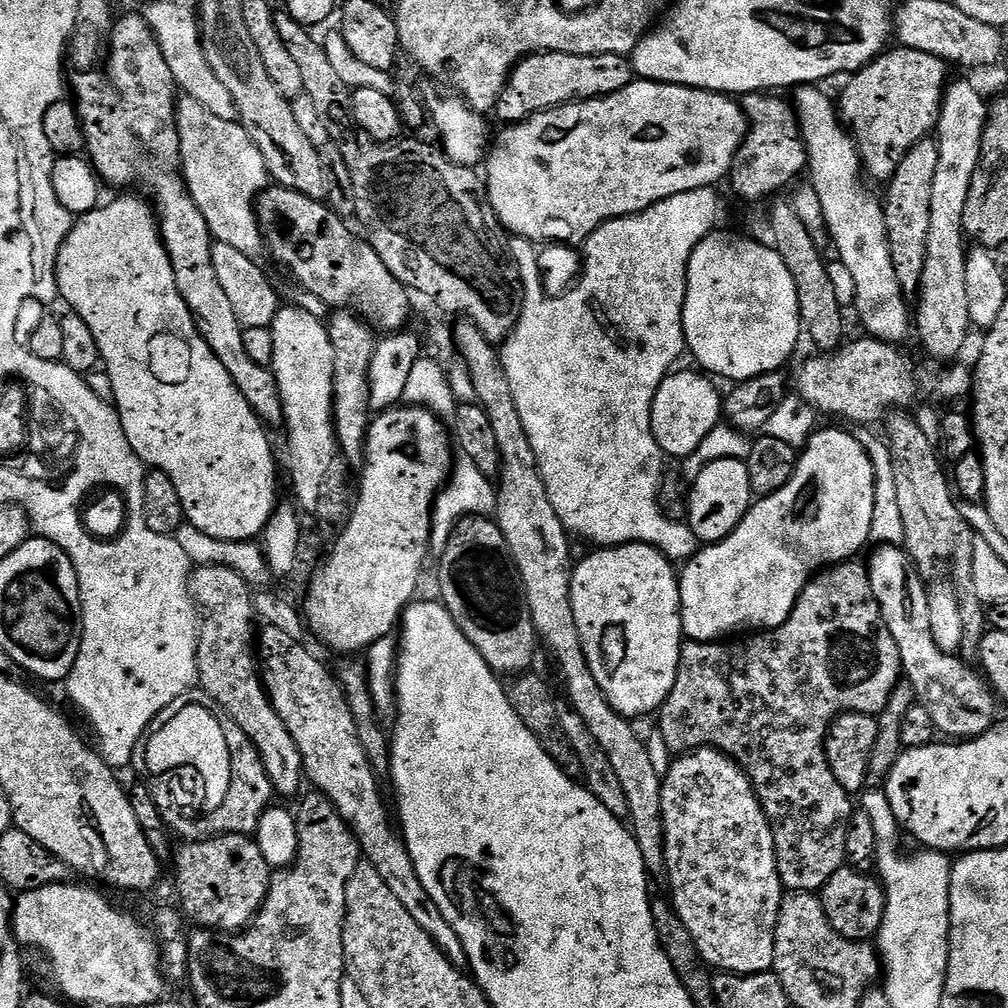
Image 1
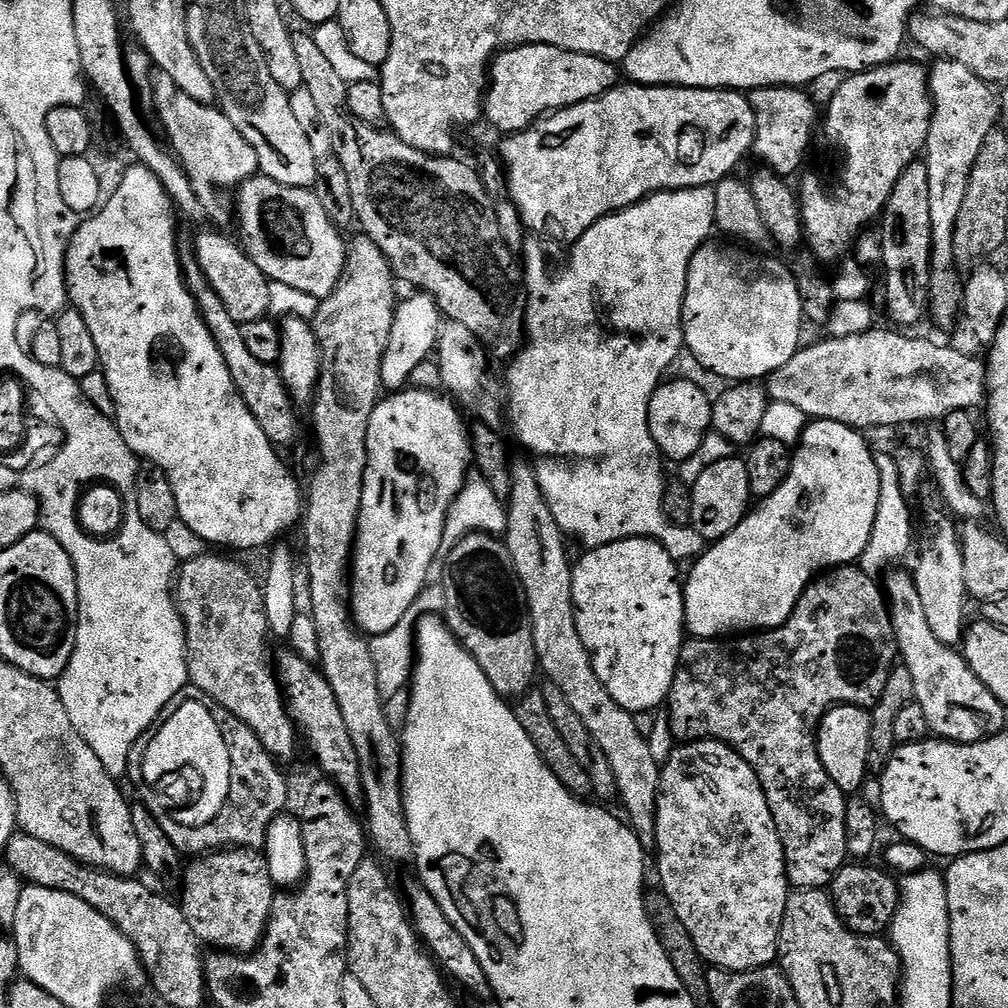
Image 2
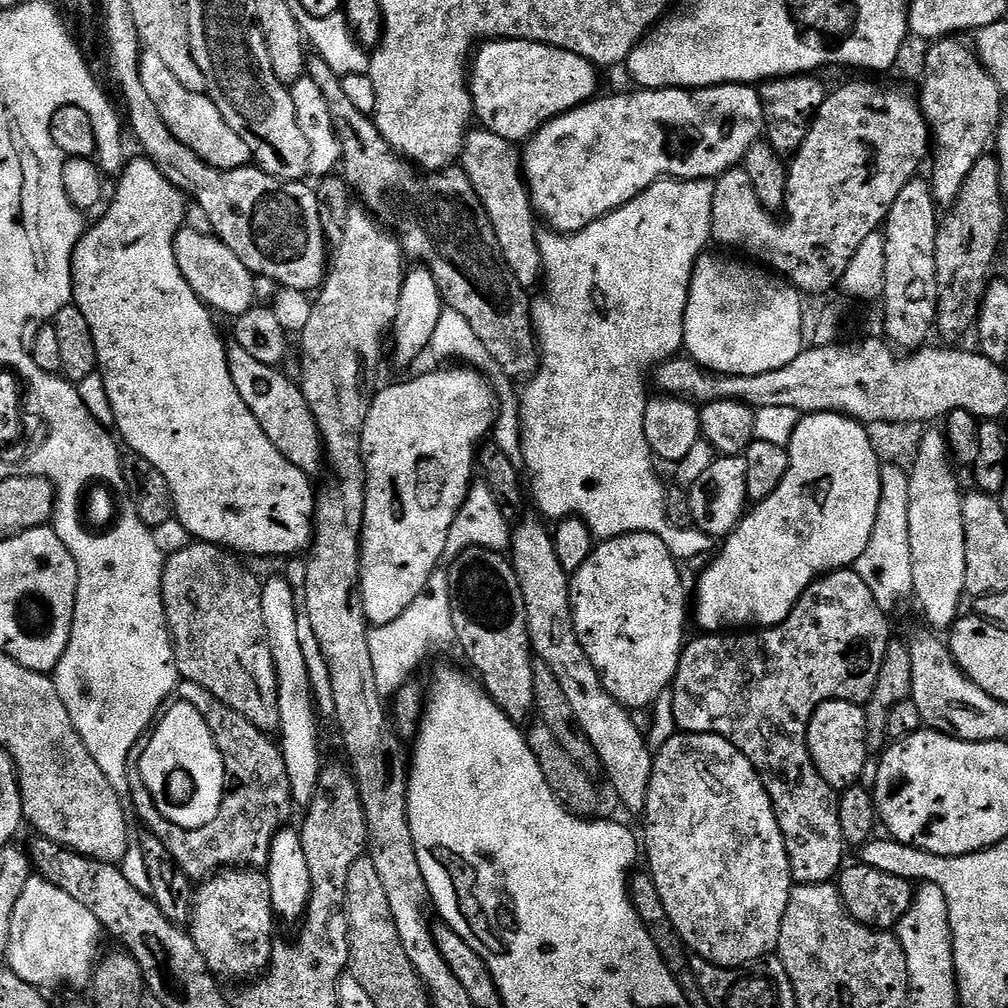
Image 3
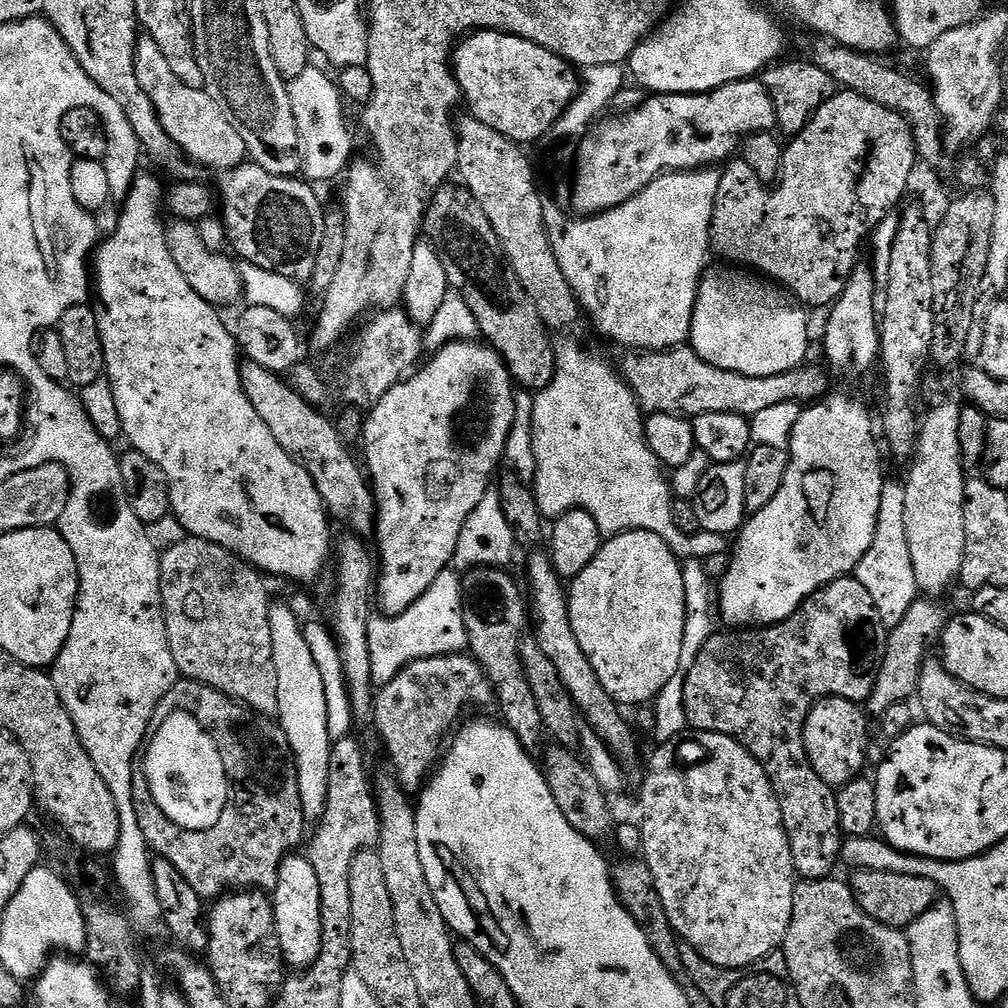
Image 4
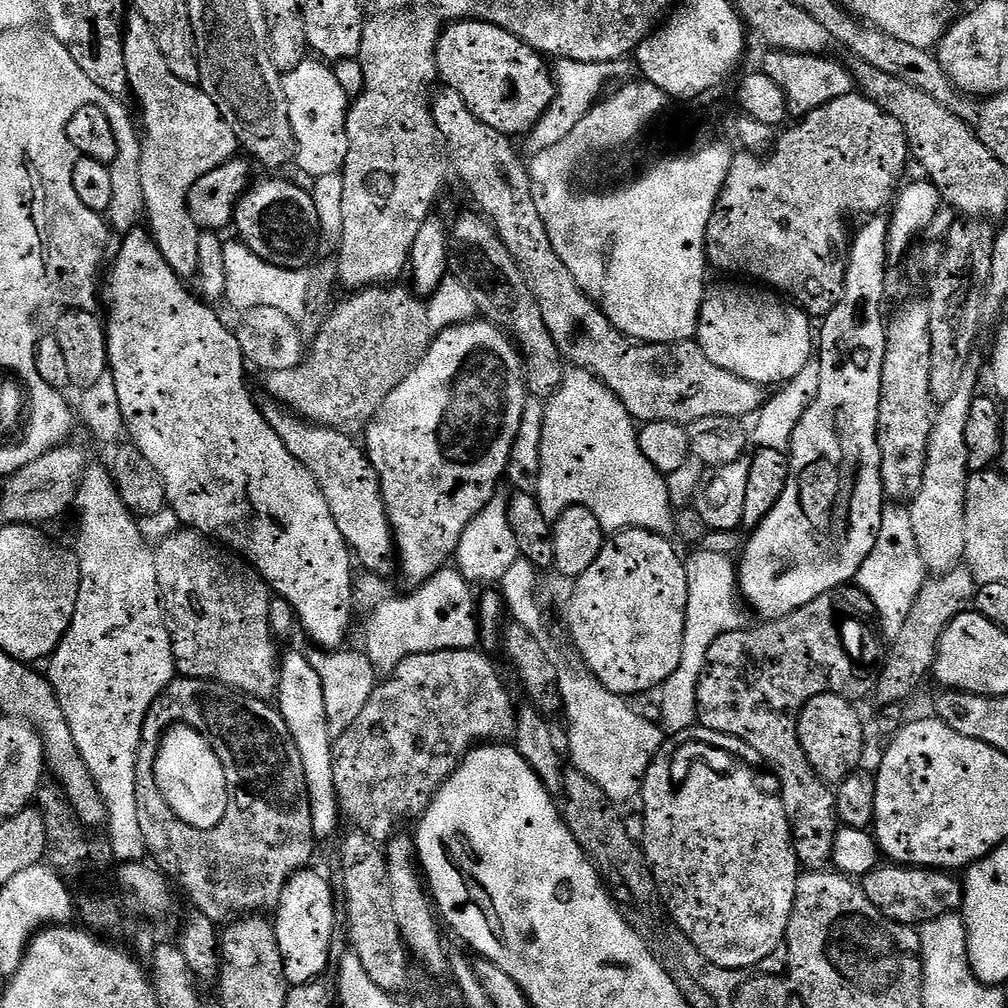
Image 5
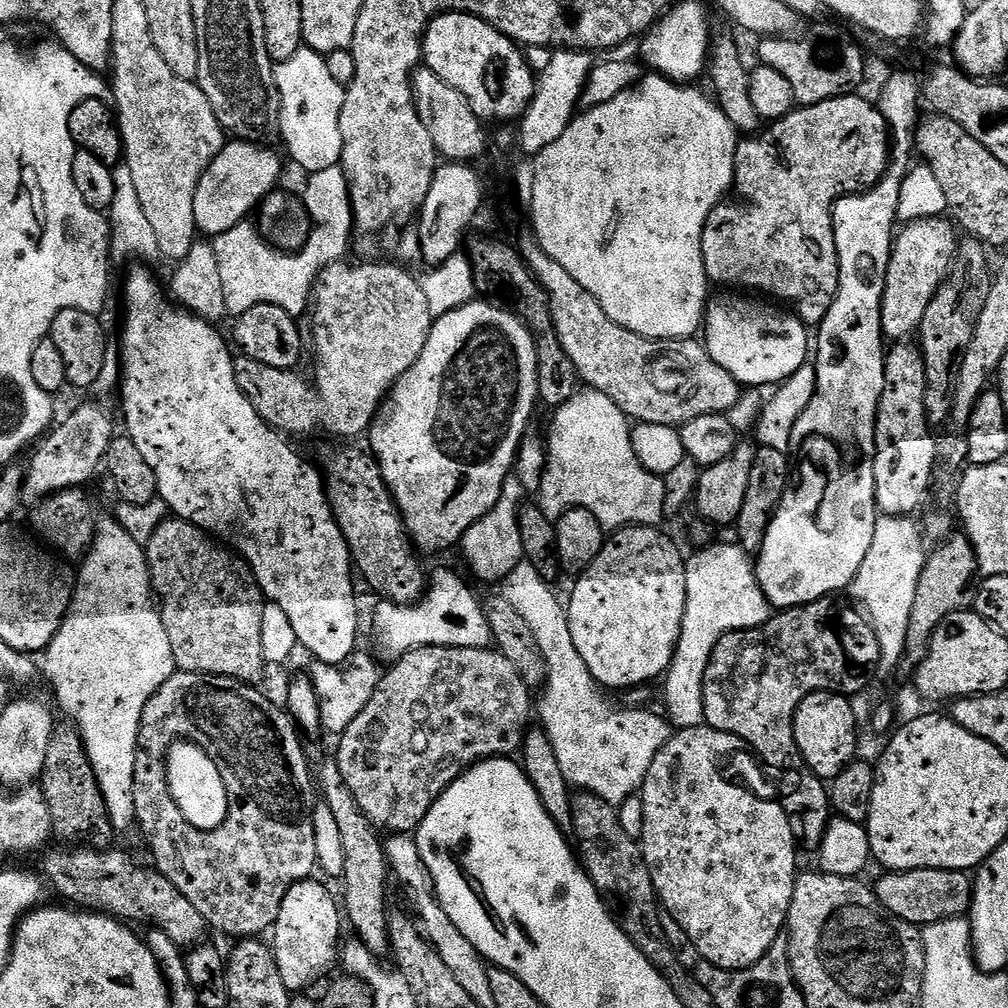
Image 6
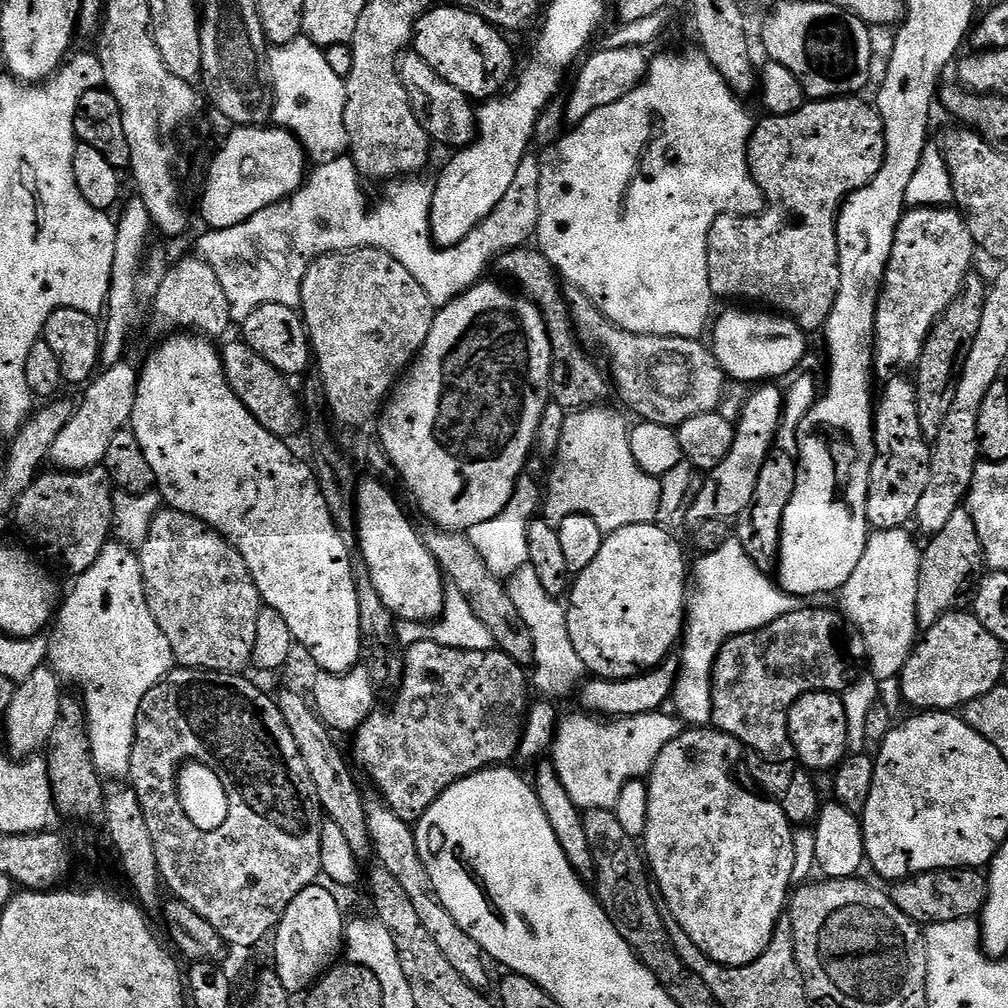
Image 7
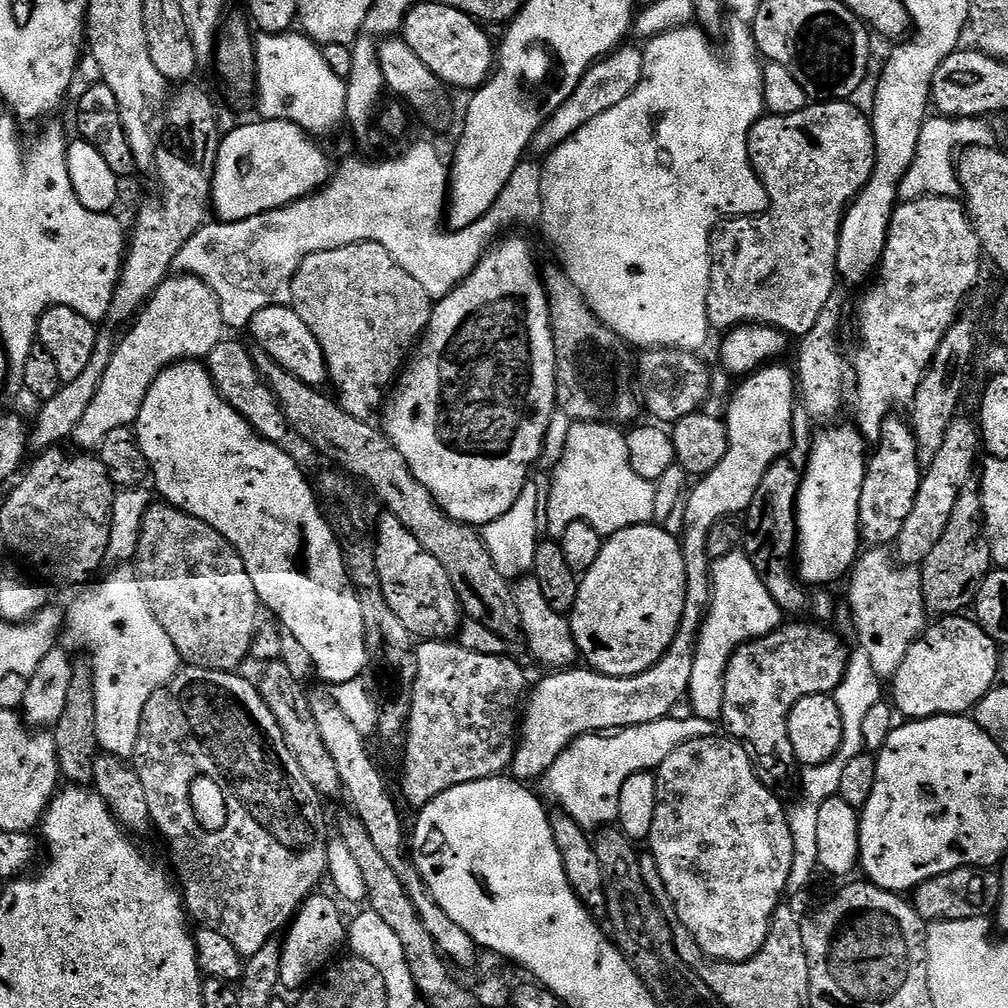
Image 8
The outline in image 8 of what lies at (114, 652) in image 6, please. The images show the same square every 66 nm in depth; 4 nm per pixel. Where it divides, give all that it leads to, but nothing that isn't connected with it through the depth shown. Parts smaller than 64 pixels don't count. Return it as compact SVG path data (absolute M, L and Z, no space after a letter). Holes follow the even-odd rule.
M120 566L115 570L117 572L110 573L105 580L97 579L91 586L85 587L81 591L85 592L66 608L66 636L68 632L69 649L85 648L88 651L86 656L94 678L97 745L107 755L128 758L138 742L138 726L142 722L142 710L146 702L150 702L150 694L175 678L182 661L178 650L174 650L174 642L170 642L170 634L166 634L166 630L158 626L158 618L150 614L150 606L146 606L146 598L135 571L128 566Z

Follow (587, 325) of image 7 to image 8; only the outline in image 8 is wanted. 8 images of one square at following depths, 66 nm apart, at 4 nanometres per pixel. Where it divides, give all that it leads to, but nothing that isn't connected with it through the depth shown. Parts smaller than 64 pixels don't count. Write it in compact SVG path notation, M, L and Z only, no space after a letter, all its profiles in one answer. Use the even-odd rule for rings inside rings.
M657 346L640 356L640 364L635 365L638 391L643 407L653 421L664 426L671 426L677 420L686 418L692 412L699 412L705 407L704 399L708 396L708 387L712 380L708 377L708 368L700 361L695 352L684 352L680 348Z

